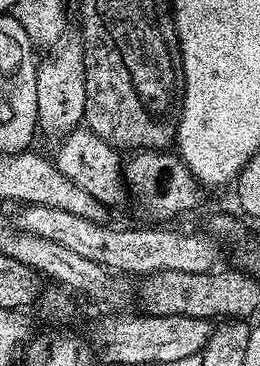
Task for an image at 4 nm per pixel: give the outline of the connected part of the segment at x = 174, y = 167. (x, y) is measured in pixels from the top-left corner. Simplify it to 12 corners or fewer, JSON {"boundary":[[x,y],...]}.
{"boundary":[[133,151],[127,191],[156,219],[199,206],[202,185],[179,155]]}

